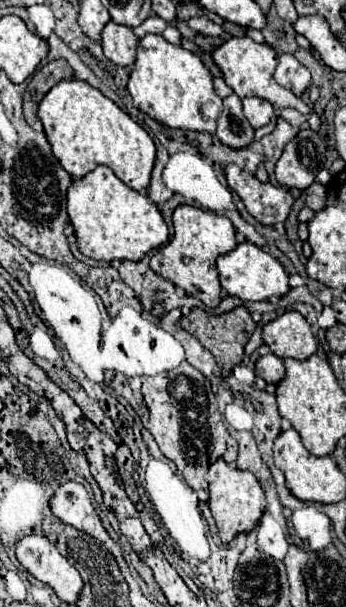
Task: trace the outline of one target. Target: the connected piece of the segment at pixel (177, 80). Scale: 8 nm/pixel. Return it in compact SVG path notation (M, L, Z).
M146 34L140 40L134 70L128 80L128 92L140 112L168 128L210 134L216 132L216 120L222 112L222 98L214 92L212 74L196 54L166 42L160 34Z

